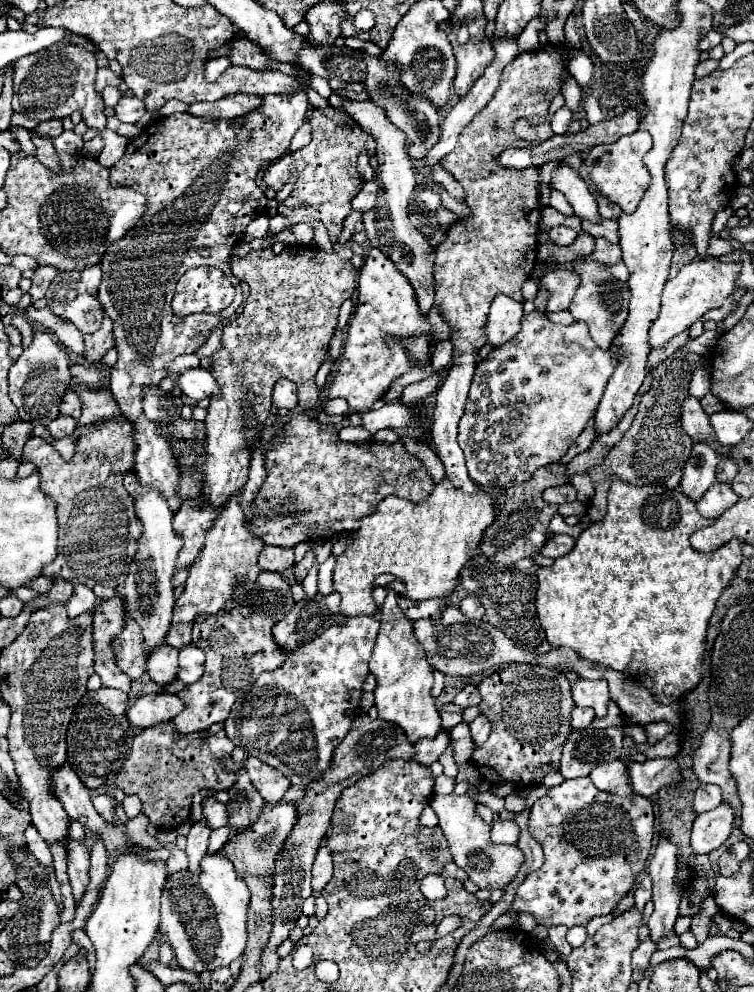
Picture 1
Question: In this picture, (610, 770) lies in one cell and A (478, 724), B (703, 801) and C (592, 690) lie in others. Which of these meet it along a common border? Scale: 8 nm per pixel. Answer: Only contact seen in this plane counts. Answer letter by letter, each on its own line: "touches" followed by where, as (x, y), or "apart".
A: apart
B: apart
C: apart

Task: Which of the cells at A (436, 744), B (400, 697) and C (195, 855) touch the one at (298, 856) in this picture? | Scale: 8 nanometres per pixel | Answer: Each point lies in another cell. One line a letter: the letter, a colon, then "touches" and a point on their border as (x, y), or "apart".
A: touches (414, 750)
B: touches (399, 727)
C: apart

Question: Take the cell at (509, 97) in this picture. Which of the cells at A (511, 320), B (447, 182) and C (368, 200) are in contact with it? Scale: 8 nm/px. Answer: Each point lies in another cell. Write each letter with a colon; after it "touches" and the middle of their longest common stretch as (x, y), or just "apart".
A: touches (489, 308)
B: touches (455, 179)
C: apart

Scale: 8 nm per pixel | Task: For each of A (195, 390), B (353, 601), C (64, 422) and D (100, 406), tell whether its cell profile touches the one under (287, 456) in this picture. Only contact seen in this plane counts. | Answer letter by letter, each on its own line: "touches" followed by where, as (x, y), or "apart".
A: apart
B: touches (399, 497)
C: apart
D: apart

